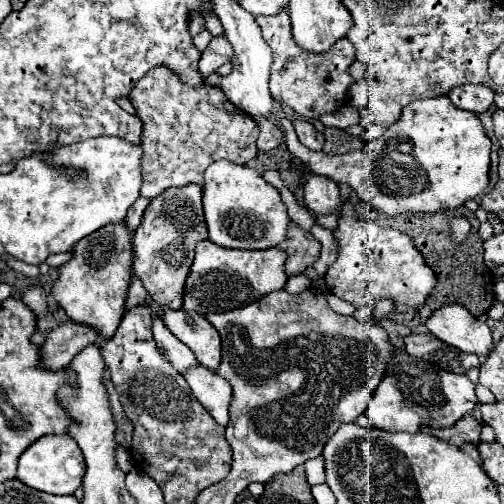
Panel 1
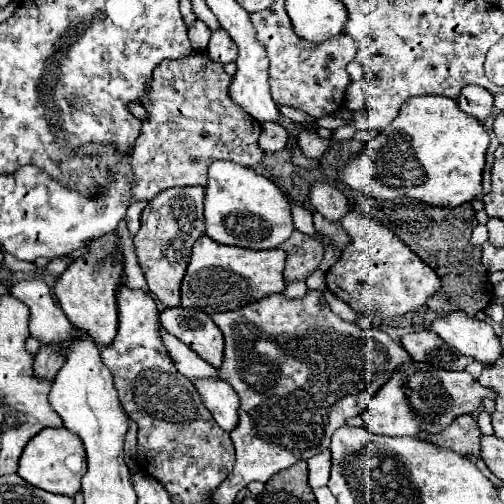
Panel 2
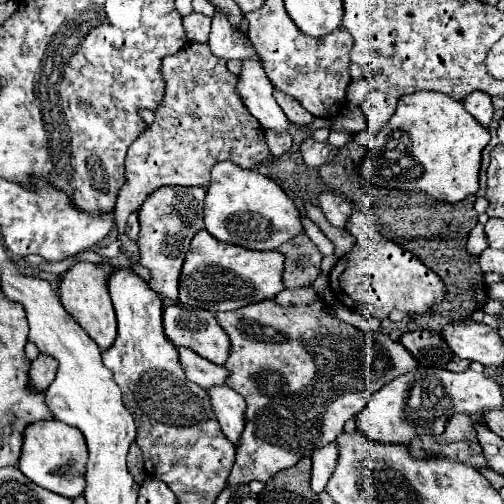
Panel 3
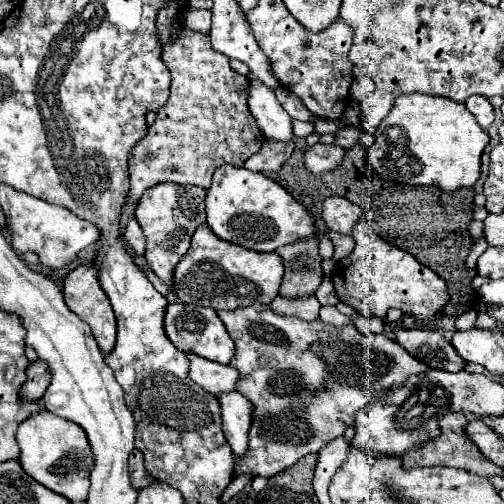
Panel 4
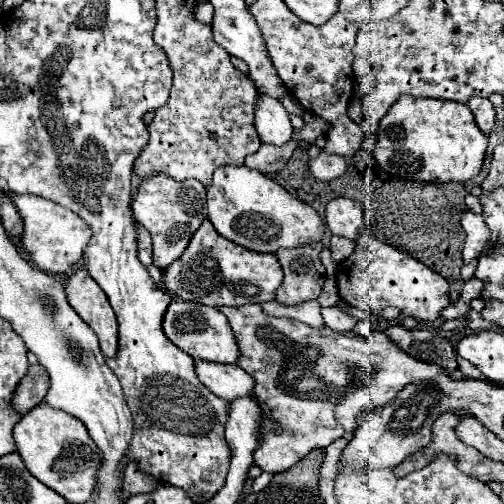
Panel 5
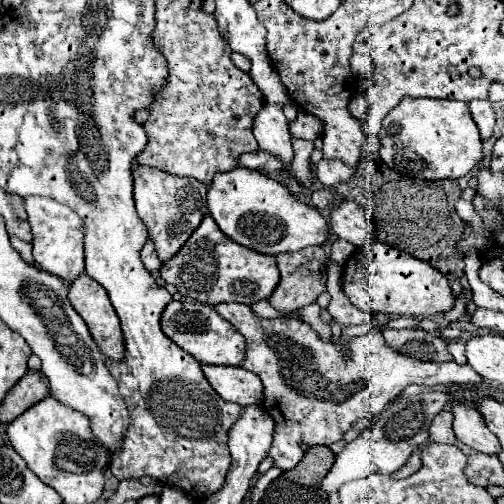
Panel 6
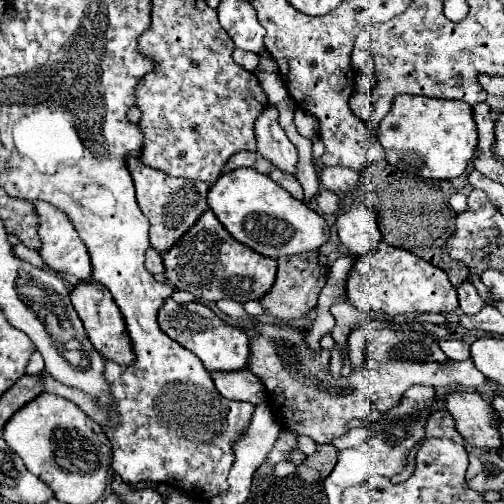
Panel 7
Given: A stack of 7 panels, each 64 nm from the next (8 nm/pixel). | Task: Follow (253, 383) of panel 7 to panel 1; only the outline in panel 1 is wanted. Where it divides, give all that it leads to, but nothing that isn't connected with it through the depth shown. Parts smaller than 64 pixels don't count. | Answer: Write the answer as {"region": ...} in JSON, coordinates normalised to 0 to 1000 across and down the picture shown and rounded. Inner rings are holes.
{"region":[[[317,631],[306,635],[306,675],[317,690],[317,698],[341,718],[341,726],[357,738],[357,742],[369,742],[377,730],[385,726],[397,726],[385,698],[361,683],[325,643]]]}

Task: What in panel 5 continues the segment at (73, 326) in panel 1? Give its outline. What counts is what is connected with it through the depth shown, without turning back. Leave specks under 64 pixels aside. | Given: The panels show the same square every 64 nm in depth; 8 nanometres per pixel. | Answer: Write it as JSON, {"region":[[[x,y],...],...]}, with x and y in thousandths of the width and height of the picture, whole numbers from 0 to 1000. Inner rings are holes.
{"region":[[[79,722],[60,726],[56,742],[40,754],[36,770],[28,774],[24,810],[40,821],[52,821],[56,813],[63,813],[67,806],[75,806],[87,794],[95,770],[99,770],[99,754],[95,754],[95,742],[87,738],[87,730],[79,730]]]}

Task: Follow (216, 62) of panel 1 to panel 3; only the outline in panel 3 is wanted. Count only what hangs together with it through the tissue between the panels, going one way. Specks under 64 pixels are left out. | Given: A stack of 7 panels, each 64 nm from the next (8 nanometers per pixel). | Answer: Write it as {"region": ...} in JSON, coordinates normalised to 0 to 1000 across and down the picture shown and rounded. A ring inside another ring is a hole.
{"region":[[[433,20],[421,32],[421,60],[417,60],[417,99],[425,111],[440,111],[444,119],[496,119],[508,115],[512,103],[500,91],[496,75],[452,40],[452,28]]]}

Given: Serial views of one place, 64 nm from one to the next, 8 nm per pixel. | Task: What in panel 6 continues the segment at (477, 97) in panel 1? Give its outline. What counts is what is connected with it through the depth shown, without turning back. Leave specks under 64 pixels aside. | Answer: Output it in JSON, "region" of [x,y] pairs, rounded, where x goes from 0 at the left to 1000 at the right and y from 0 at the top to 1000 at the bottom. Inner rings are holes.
{"region":[[[940,198],[933,206],[933,222],[937,222],[937,234],[940,234],[948,258],[952,258],[956,278],[968,278],[980,258],[980,218],[976,218],[972,198]]]}

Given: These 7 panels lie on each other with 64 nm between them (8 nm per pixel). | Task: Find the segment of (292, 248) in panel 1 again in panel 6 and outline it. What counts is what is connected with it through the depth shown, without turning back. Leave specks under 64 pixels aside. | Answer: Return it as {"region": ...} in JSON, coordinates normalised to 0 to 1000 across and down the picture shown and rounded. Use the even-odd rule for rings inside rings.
{"region":[[[639,488],[603,492],[595,500],[563,500],[548,508],[548,516],[552,516],[552,536],[556,536],[556,560],[532,599],[548,615],[563,619],[563,627],[583,623],[587,615],[619,603],[631,591],[631,583],[647,575],[647,504]]]}

